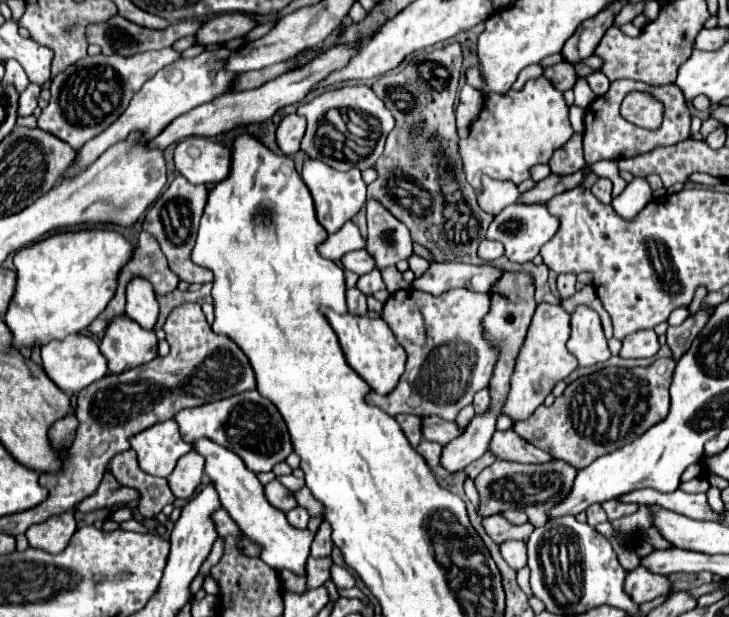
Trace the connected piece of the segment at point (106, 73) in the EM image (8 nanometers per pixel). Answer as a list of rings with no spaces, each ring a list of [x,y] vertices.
[[[172,48],[142,52],[138,56],[86,56],[52,78],[52,98],[48,108],[44,108],[38,117],[38,128],[52,132],[78,150],[86,140],[98,136],[126,110],[130,98],[144,86],[146,80],[178,58],[180,54]]]

